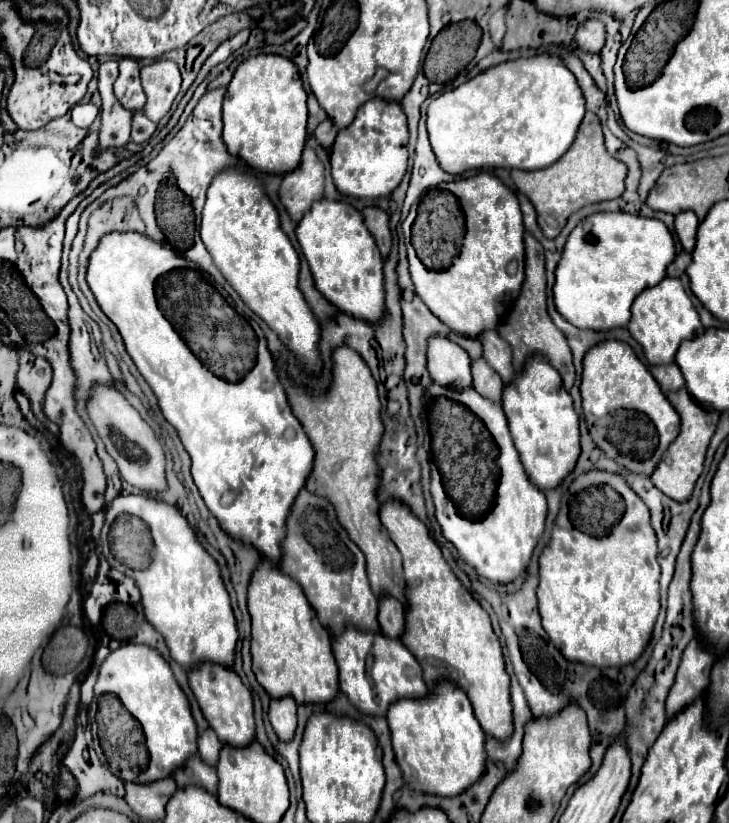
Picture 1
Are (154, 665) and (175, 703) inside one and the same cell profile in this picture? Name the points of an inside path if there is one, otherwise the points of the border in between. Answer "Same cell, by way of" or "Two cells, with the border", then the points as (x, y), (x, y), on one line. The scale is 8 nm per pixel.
Same cell, by way of (175, 693)

